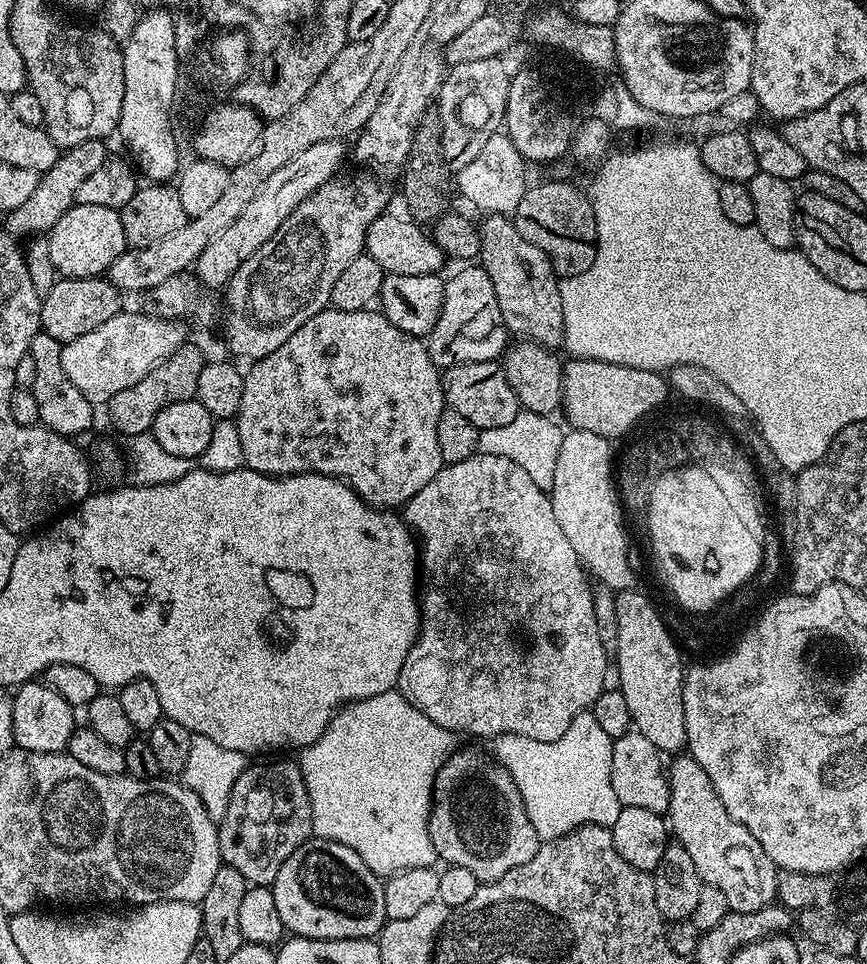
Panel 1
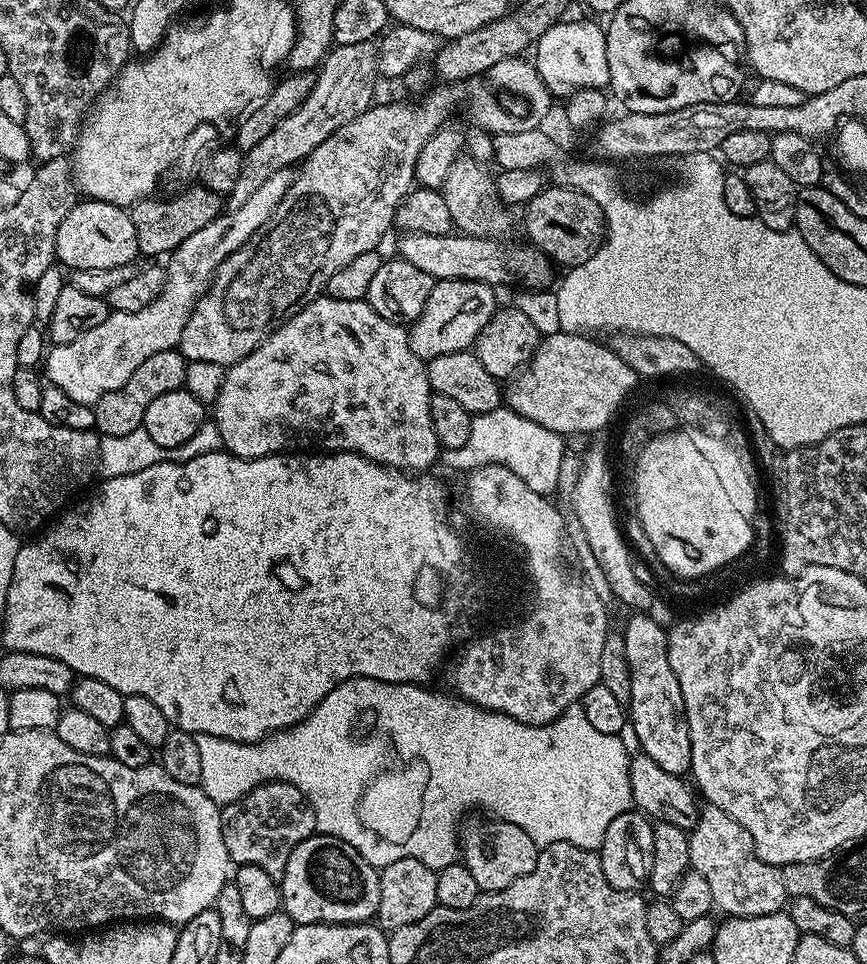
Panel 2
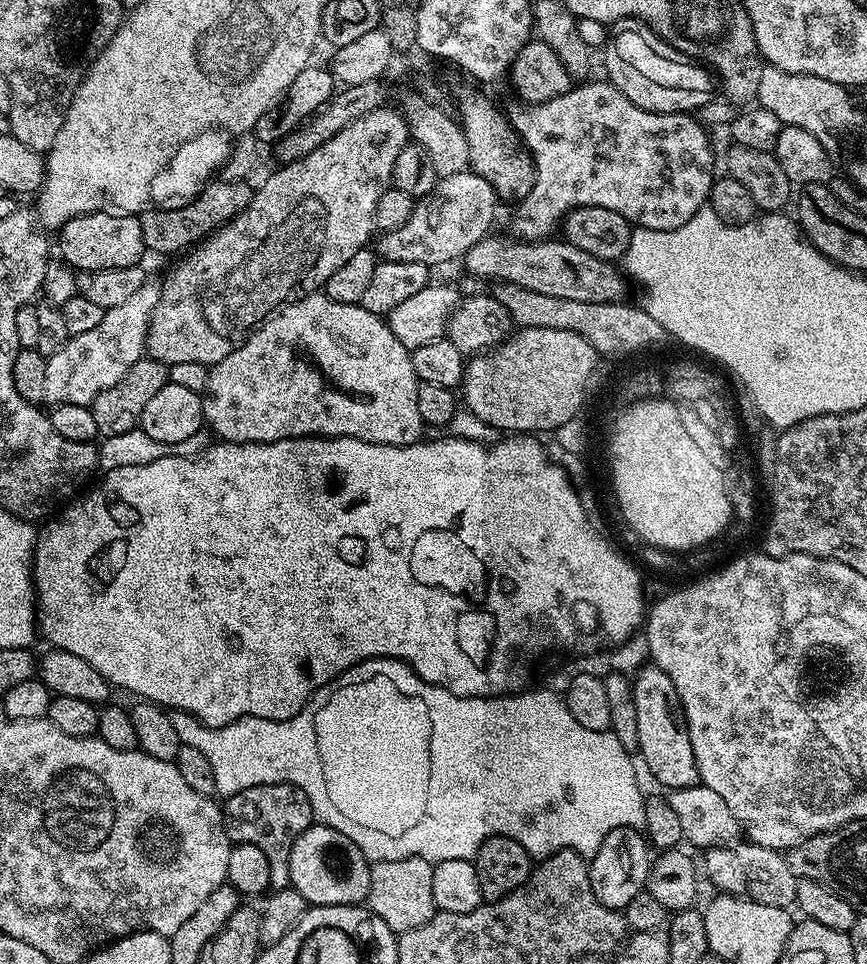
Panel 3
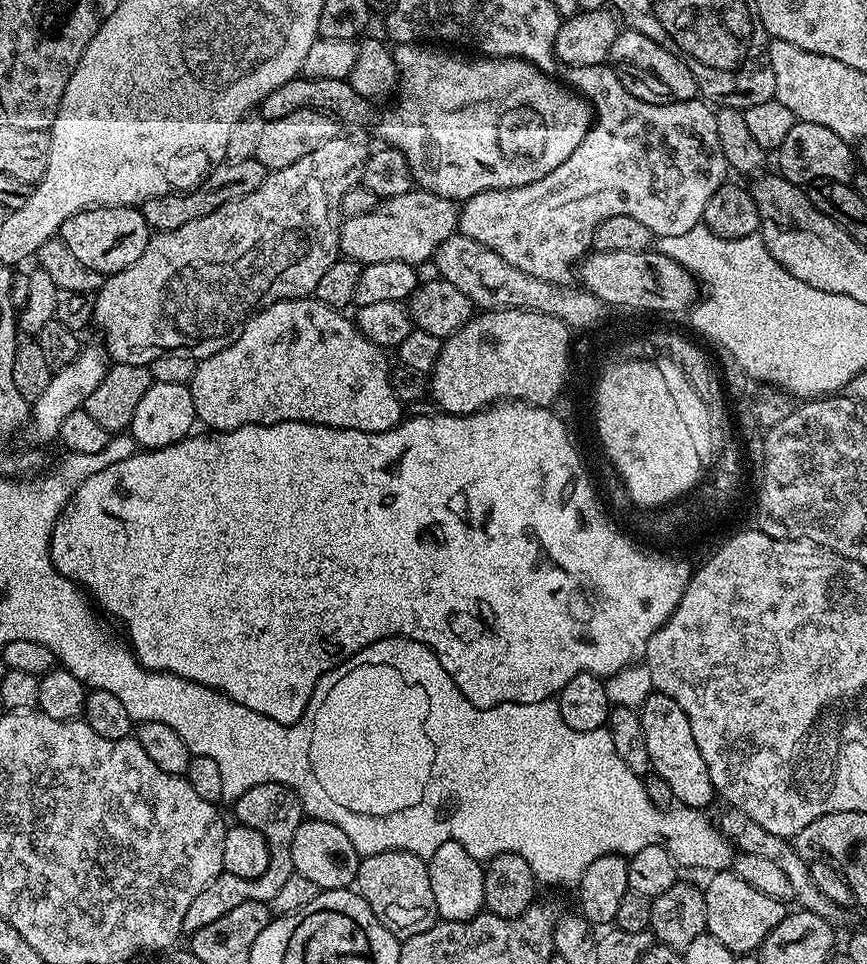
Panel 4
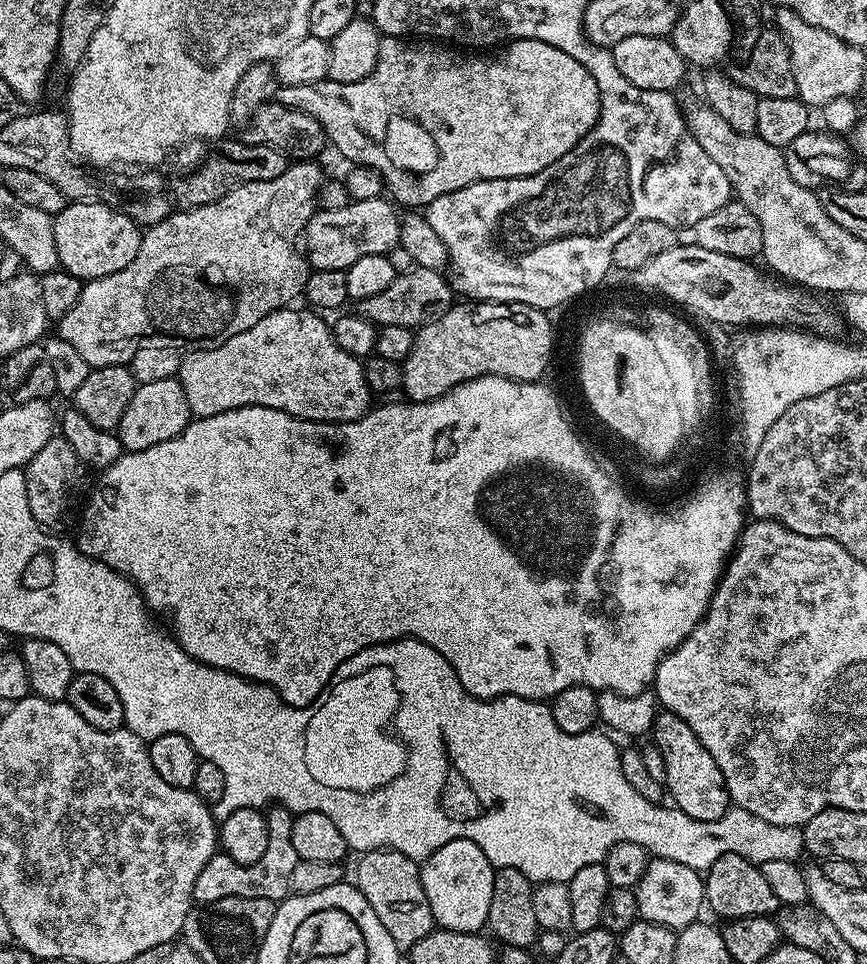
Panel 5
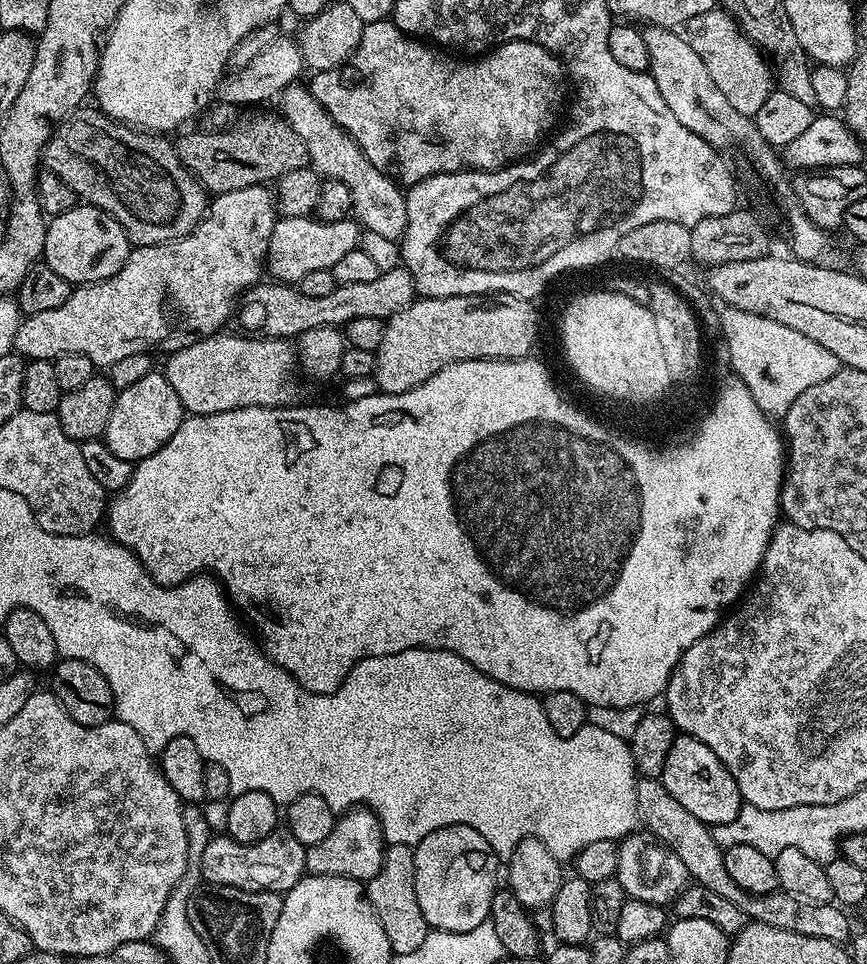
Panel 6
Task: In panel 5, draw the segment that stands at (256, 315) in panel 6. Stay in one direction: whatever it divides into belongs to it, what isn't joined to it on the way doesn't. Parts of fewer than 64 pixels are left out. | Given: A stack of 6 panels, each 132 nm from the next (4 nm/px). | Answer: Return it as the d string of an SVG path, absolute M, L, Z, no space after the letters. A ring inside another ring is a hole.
M413 266L408 272L398 272L394 282L378 294L370 294L365 300L355 301L355 311L380 328L406 326L413 330L438 319L454 303L454 289L443 271Z

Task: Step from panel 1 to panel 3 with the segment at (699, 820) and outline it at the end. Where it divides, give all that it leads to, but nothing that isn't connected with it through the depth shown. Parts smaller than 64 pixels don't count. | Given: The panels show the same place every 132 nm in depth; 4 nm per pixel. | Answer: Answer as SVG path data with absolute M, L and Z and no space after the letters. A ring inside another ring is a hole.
M737 842L733 844L721 844L716 848L709 848L703 853L702 872L710 883L716 887L715 891L729 896L744 896L747 900L762 902L766 906L778 906L791 909L796 903L796 882L798 877L790 870L790 866L784 861L784 852L775 848L758 846L751 842Z

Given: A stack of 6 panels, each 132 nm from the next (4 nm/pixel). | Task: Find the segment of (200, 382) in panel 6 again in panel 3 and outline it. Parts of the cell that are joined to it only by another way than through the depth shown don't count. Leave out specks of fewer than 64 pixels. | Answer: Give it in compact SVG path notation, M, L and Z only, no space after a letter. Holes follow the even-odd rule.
M317 290L311 292L309 296L293 299L273 312L268 319L256 325L234 351L226 354L226 358L222 358L222 362L209 367L208 381L202 391L204 423L213 433L216 431L220 435L217 437L221 441L229 444L269 444L279 440L293 440L299 436L327 436L329 438L345 436L346 438L358 438L362 442L374 442L386 446L406 446L417 443L425 435L423 432L426 431L424 419L418 411L419 385L420 381L414 374L411 351L406 346L402 346L402 342L398 342L398 338L394 338L385 317L370 314L370 310L366 310L360 303L334 302L334 298L325 296L323 291Z

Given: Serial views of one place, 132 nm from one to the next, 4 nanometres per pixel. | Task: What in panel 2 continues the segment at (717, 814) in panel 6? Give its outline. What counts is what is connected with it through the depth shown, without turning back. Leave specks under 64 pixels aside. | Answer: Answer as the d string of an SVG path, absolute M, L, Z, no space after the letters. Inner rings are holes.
M632 614L629 617L629 620L622 625L622 631L626 646L626 662L630 666L630 698L626 705L630 713L630 732L632 728L637 742L640 743L639 751L650 757L658 766L662 766L666 774L684 776L692 766L692 743L688 719L684 716L682 690L678 687L678 678L674 678L674 670L670 670L668 634L665 625L654 622L654 618L647 614Z

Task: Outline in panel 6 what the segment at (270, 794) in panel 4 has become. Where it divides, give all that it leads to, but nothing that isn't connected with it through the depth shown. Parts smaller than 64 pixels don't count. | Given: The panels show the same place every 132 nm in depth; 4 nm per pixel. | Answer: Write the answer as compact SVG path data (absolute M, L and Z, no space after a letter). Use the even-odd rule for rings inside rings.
M277 830L262 838L262 842L243 844L227 834L213 835L198 854L200 872L209 885L234 886L251 892L288 892L306 874L302 842L286 830Z

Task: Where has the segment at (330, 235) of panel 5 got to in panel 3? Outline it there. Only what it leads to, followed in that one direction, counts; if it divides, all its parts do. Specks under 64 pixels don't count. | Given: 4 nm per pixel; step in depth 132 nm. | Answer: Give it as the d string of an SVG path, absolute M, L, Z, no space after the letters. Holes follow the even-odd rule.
M469 170L441 176L430 194L415 201L410 218L406 218L402 226L392 228L379 237L379 255L390 262L422 262L429 266L448 264L451 260L459 261L470 250L470 246L493 231L492 219L496 216L496 204L498 205L498 197L494 186L490 186L490 182L486 182L486 178L482 178L477 172Z

